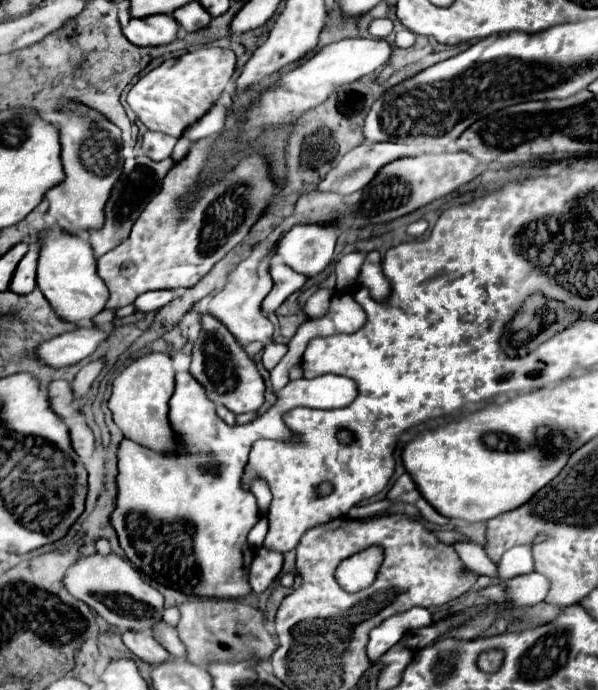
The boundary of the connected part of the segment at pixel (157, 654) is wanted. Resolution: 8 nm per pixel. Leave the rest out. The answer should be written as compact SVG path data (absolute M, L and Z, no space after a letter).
M124 632L122 642L136 658L152 666L170 660L170 654L154 640L150 632Z

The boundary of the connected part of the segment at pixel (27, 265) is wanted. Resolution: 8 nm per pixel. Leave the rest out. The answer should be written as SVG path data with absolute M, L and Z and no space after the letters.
M32 244L28 254L18 264L10 290L16 294L28 294L36 288L36 266L38 266L38 244Z

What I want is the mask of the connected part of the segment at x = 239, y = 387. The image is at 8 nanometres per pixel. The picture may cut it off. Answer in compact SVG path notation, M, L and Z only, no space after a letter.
M202 314L200 318L200 334L192 348L190 374L194 374L194 378L206 388L208 398L214 404L222 404L234 414L256 412L264 404L266 386L254 360L244 352L234 336L230 336L230 330L210 314Z

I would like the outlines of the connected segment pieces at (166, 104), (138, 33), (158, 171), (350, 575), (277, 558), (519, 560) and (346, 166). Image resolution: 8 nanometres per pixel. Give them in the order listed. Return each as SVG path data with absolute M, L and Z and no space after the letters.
M198 48L180 58L164 60L158 68L142 76L126 96L126 102L148 130L166 132L180 138L188 126L198 122L228 86L236 54L230 48Z
M168 14L162 16L146 16L142 20L130 18L130 22L122 28L124 36L136 46L160 46L170 44L176 38L176 20Z
M138 156L132 160L126 160L124 164L124 172L120 176L120 186L114 188L108 204L106 204L106 224L102 230L94 230L90 232L90 244L92 250L98 256L114 250L118 244L122 244L122 240L126 240L126 236L130 236L130 228L136 220L136 208L138 214L142 212L142 208L146 206L146 202L152 198L152 190L154 194L158 192L158 188L162 186L162 180L166 176L166 172L174 166L174 160L162 160L162 162L154 162L148 156Z
M364 548L362 552L356 552L354 556L340 562L340 566L336 568L336 580L338 584L342 584L342 588L346 588L346 592L358 592L374 580L380 564L382 548Z
M260 548L252 566L250 566L250 586L254 592L264 592L282 572L284 554L278 550Z
M516 546L510 548L502 556L502 564L498 564L498 580L508 580L510 576L528 574L534 570L530 546Z
M376 142L376 144L360 144L350 150L336 168L332 168L326 178L318 184L320 192L338 192L342 196L358 192L370 184L370 180L378 174L382 164L390 164L390 160L400 160L402 156L418 156L422 150L418 146L398 146L394 142Z

